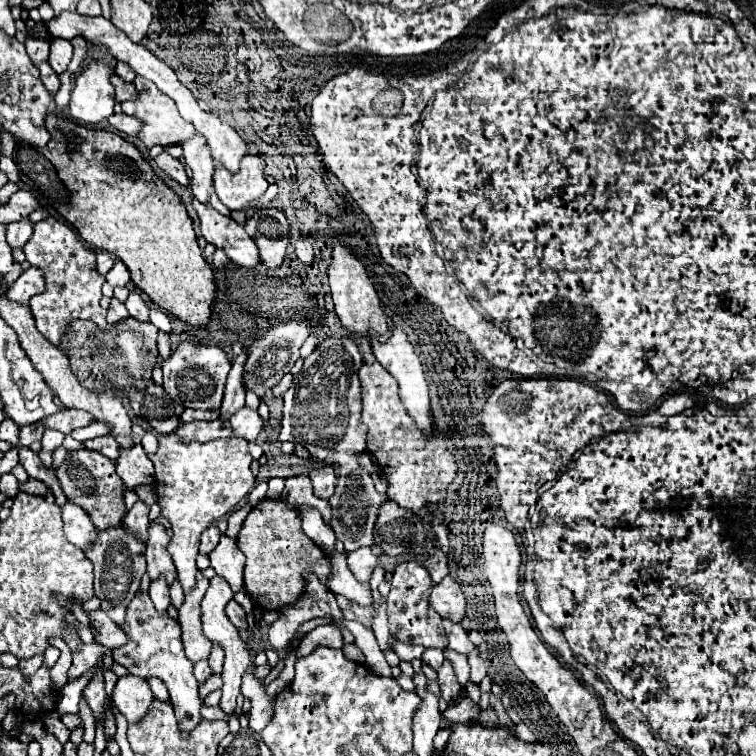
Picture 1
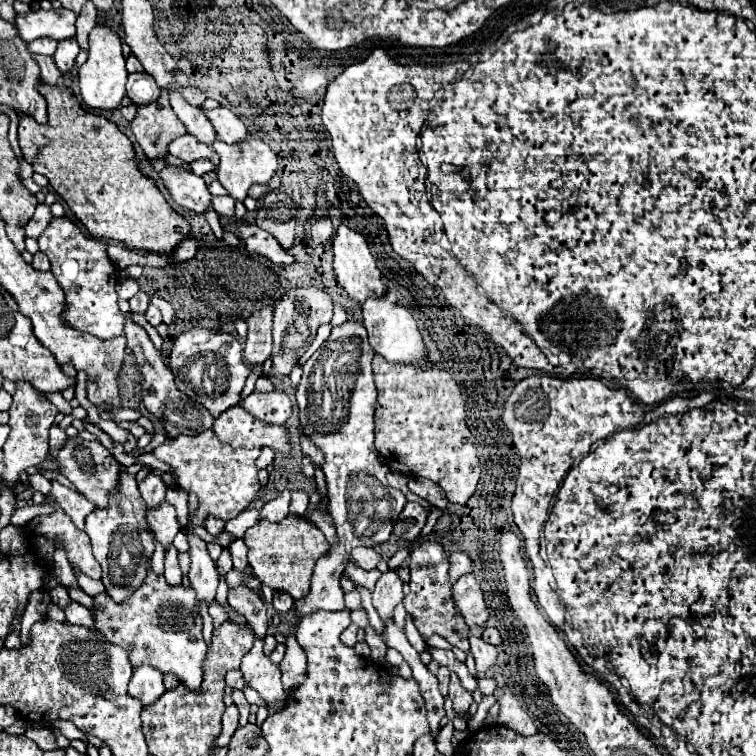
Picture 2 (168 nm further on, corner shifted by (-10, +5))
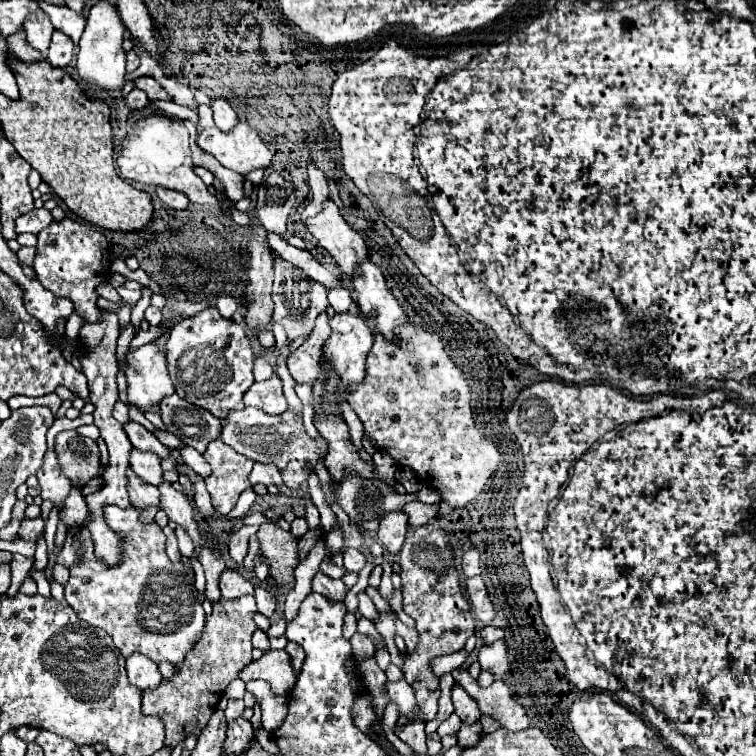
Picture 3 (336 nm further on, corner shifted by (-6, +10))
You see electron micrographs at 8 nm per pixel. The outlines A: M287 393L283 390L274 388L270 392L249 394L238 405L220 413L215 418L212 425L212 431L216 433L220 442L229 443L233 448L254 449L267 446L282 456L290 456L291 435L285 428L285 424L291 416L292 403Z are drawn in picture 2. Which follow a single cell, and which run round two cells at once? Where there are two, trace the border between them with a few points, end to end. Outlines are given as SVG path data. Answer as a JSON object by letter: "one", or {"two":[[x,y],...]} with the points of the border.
{"A":{"two":[[239,403],[255,418],[266,423],[282,424],[284,426]]}}

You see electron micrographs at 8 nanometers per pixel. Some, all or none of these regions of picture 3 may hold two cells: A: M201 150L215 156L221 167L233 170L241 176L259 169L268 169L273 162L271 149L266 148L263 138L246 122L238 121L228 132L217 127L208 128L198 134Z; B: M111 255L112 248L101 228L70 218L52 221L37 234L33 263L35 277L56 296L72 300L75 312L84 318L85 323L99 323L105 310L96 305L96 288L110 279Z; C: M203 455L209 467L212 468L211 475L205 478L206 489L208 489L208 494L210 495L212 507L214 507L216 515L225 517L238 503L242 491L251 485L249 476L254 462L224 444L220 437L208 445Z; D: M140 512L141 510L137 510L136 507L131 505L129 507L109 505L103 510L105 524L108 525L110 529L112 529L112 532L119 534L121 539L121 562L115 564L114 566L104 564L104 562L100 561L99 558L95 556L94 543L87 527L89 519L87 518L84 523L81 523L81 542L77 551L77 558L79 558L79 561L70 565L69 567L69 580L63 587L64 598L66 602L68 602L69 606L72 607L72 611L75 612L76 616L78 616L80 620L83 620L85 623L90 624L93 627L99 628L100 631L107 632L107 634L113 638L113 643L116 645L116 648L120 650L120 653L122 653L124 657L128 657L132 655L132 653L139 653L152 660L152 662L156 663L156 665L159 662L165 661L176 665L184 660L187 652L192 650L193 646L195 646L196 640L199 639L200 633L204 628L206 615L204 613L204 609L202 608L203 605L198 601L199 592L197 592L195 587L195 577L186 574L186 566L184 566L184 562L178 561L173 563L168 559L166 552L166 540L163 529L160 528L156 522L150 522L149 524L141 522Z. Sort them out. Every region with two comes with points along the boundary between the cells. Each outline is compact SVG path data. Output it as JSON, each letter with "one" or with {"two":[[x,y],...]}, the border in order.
{"A":"one","B":"one","C":"one","D":"one"}

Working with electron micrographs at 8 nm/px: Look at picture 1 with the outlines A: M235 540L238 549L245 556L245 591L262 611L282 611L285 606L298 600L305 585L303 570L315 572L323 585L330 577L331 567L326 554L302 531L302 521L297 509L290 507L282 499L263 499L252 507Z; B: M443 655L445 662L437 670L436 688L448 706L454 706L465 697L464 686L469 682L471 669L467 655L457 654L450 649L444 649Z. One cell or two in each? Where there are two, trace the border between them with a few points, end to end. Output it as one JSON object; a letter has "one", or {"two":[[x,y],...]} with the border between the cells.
{"A":"one","B":{"two":[[445,660],[450,663],[455,678],[463,687]]}}

